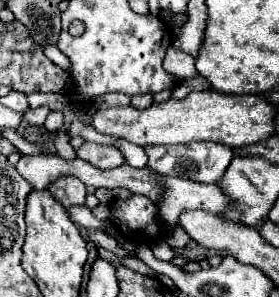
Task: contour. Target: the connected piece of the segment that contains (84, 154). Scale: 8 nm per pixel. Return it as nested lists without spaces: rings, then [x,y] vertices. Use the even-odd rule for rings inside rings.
[[[85,142],[77,150],[77,158],[87,160],[97,168],[117,168],[125,164],[125,156],[117,146],[105,146],[97,142]]]

